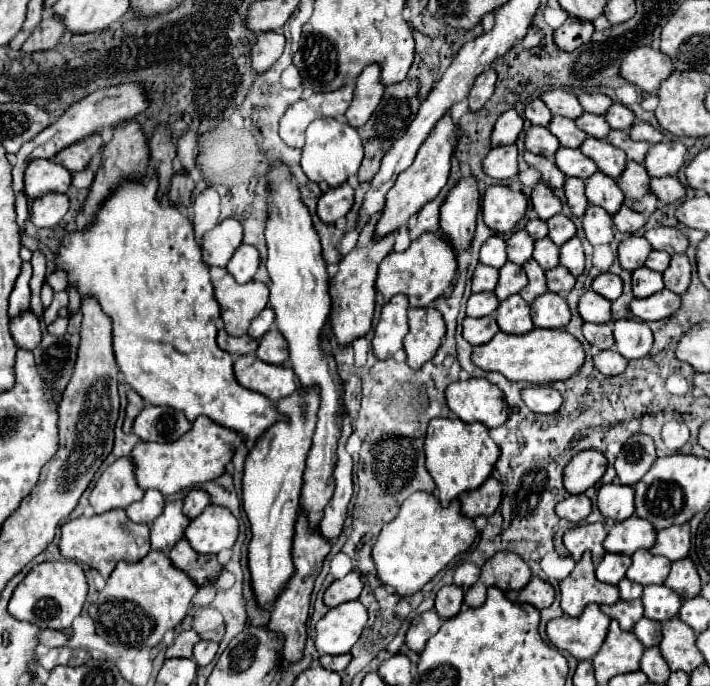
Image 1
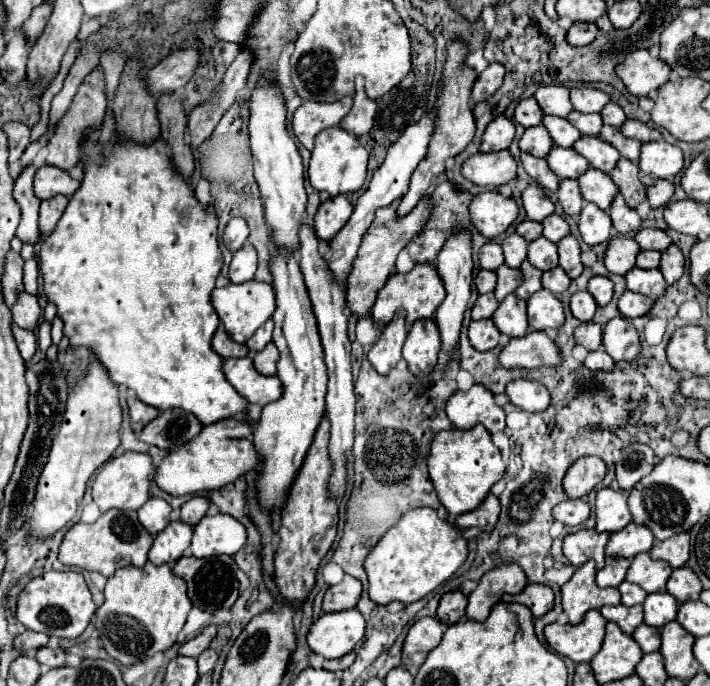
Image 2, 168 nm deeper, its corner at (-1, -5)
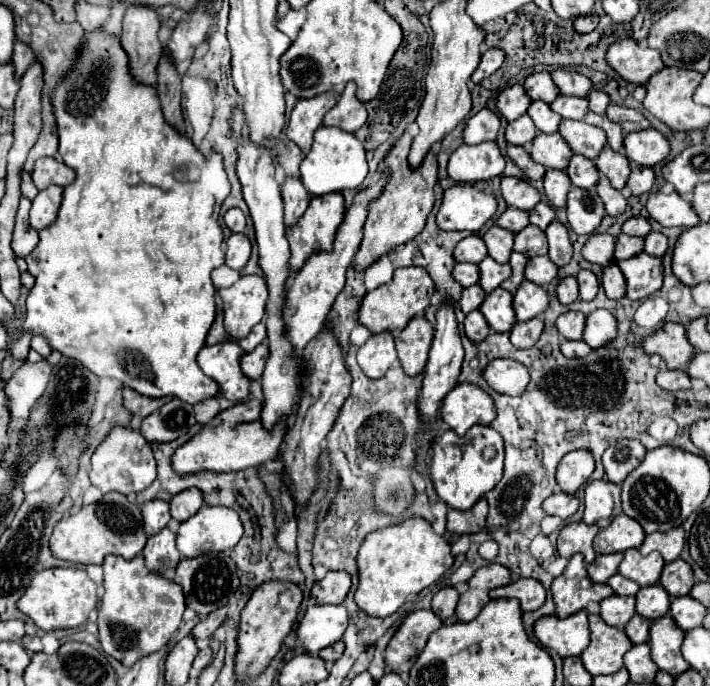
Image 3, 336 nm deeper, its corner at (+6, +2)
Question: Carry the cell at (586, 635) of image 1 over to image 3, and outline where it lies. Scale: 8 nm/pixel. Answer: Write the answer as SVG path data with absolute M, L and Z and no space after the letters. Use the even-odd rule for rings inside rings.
M578 611L566 619L544 615L534 623L534 635L544 647L554 649L560 657L580 655L590 643L588 615L586 611Z

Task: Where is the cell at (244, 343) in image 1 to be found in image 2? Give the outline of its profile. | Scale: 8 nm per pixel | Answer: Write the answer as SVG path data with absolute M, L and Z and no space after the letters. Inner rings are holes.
M219 326L219 330L217 330L215 336L213 336L213 350L215 350L223 360L249 356L249 348L247 348L245 344L237 344L235 340L231 340L231 338L227 336L227 332L223 330L223 326Z

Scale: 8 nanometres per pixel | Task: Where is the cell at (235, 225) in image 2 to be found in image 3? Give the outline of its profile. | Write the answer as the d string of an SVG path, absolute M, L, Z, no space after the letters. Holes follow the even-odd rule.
M228 209L226 215L224 215L224 221L234 233L242 233L244 227L246 227L246 217L240 209Z

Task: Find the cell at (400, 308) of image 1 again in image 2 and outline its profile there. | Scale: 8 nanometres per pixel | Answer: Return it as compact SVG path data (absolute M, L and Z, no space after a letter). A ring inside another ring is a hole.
M399 310L395 318L383 328L379 340L371 346L367 358L371 366L379 374L387 374L399 360L401 360L401 348L407 338L407 322L405 322L405 312Z

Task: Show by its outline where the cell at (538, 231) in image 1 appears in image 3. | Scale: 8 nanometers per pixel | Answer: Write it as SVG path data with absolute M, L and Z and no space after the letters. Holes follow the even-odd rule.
M508 207L498 219L496 219L496 225L498 227L504 227L504 229L510 229L512 233L518 233L520 229L524 229L528 225L528 213L522 211L522 209L514 209L514 207Z

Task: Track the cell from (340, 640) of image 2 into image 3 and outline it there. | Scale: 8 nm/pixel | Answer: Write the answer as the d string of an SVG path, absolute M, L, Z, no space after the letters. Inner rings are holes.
M312 605L312 607L306 609L304 617L300 619L296 635L304 643L304 649L308 653L316 655L320 649L324 649L324 647L336 643L338 639L342 639L344 631L346 631L346 625L348 625L348 613L346 613L344 605Z

